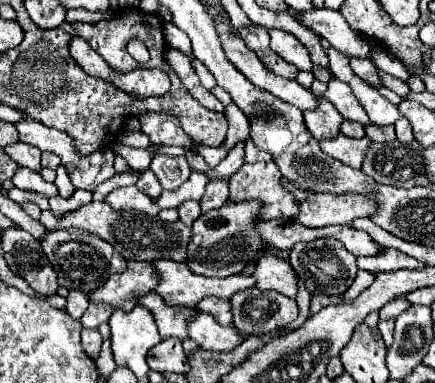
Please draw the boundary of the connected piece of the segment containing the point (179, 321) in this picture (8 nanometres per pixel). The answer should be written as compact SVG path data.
M149 293L149 295L141 297L137 303L147 307L155 315L155 321L157 321L157 327L159 327L159 333L161 333L163 339L167 339L167 337L185 339L187 337L187 321L191 317L195 317L195 309L169 307L155 293Z

